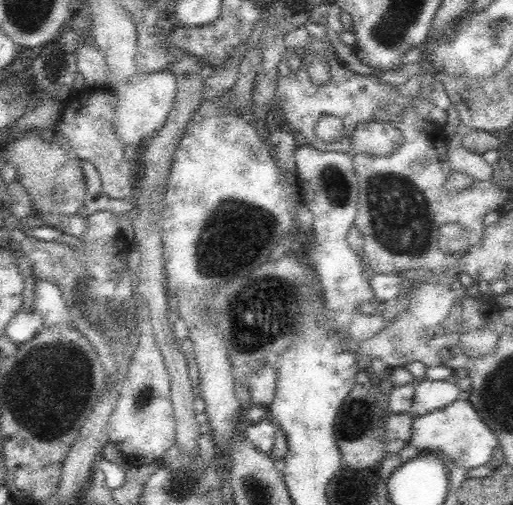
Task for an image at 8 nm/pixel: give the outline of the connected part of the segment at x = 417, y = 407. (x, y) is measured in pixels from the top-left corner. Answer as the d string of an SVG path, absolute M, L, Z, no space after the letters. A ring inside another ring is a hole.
M428 378L417 380L414 383L415 392L412 407L409 413L422 416L432 410L444 409L458 399L458 387L454 383Z

